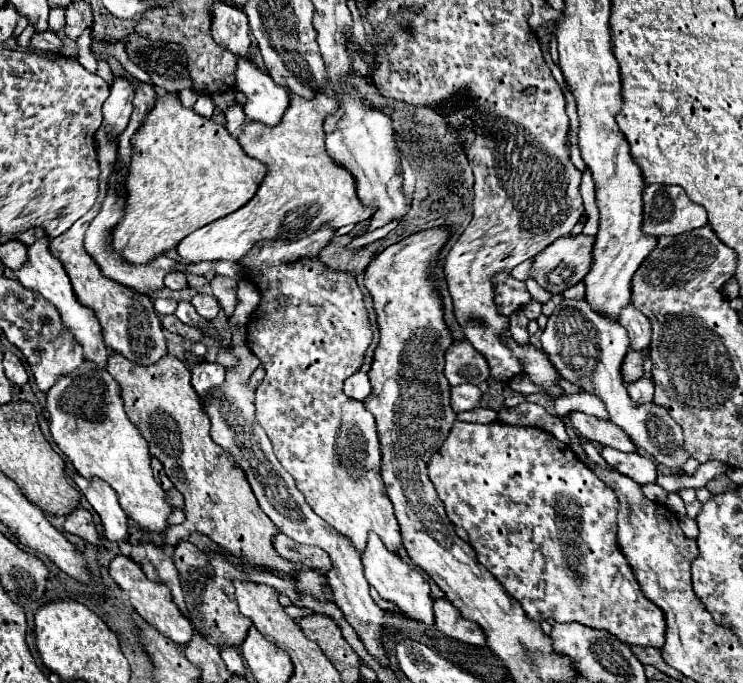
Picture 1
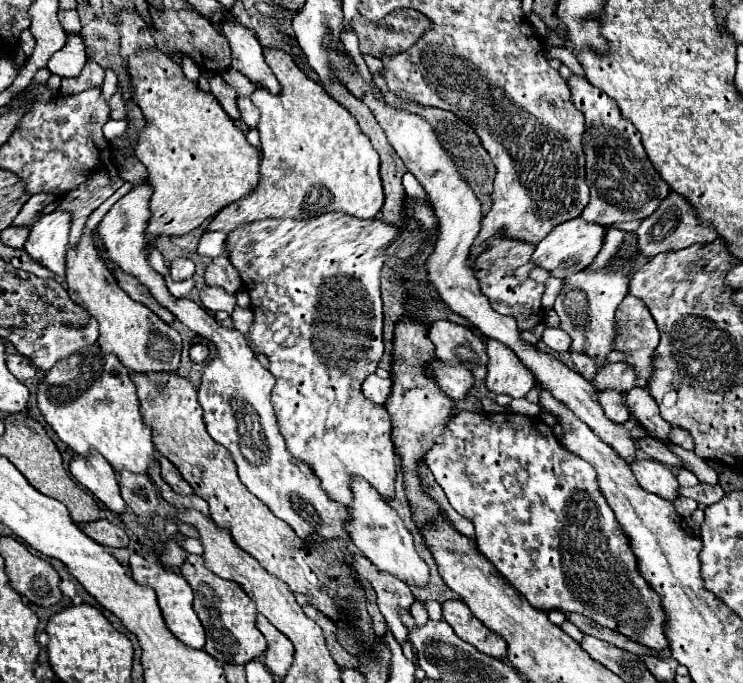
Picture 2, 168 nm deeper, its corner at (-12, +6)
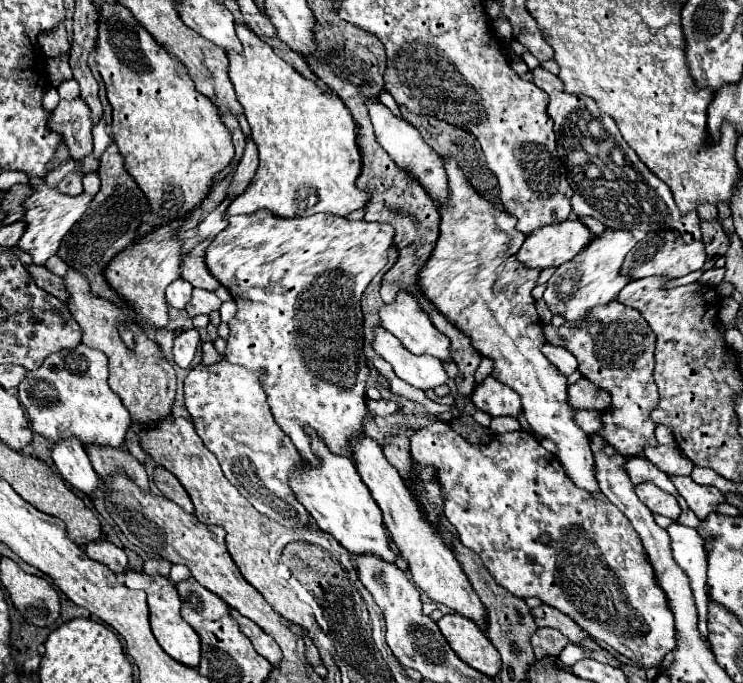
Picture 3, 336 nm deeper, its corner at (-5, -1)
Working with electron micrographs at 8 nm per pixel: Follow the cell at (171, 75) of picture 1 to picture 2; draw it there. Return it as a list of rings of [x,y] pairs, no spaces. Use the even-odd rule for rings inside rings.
[[[212,76],[210,78],[210,90],[212,94],[218,98],[220,106],[228,112],[228,116],[238,122],[240,120],[240,110],[238,110],[238,98],[236,98],[236,92],[220,78],[220,76]]]

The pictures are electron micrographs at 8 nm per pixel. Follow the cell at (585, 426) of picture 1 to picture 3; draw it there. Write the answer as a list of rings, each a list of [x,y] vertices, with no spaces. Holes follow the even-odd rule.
[[[669,475],[671,483],[679,489],[679,495],[683,495],[683,499],[687,501],[689,509],[699,517],[705,519],[709,513],[715,511],[715,505],[725,501],[725,497],[721,495],[719,489],[709,487],[709,485],[699,485],[695,483],[691,477],[681,477],[681,475]]]

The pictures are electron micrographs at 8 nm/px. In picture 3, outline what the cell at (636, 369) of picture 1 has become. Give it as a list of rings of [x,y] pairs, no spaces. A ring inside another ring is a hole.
[[[579,379],[569,385],[569,403],[573,409],[599,409],[605,411],[609,407],[609,393],[601,391],[601,387],[593,387],[589,379]]]

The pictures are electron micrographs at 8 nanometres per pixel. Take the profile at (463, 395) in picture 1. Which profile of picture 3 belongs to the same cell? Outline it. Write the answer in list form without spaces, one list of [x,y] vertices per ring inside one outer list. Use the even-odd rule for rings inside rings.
[[[381,327],[375,331],[373,347],[387,363],[391,363],[399,379],[421,391],[441,387],[449,379],[443,363],[437,357],[413,355],[411,351],[405,351],[405,347],[397,343],[397,337],[389,335],[389,331]]]

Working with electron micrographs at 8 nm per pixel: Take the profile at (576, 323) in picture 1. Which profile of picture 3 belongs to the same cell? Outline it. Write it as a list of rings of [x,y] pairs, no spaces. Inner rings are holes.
[[[607,229],[601,237],[595,237],[593,243],[585,247],[585,251],[581,251],[573,261],[557,267],[547,281],[547,289],[543,295],[551,313],[561,315],[573,327],[581,327],[593,307],[611,303],[617,293],[631,281],[629,275],[621,275],[621,265],[625,261],[625,255],[635,247],[635,243],[637,241],[629,231]]]

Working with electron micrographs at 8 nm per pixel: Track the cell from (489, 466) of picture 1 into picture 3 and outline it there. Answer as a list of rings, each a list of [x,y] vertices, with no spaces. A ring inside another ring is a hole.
[[[437,421],[425,429],[419,429],[413,433],[411,437],[411,457],[415,459],[415,463],[419,463],[421,467],[431,467],[437,479],[437,485],[441,487],[443,493],[443,511],[447,515],[447,519],[451,521],[451,525],[459,531],[459,539],[463,541],[465,547],[469,547],[471,551],[475,551],[485,569],[493,575],[493,579],[505,587],[507,591],[511,591],[515,597],[521,599],[529,599],[529,597],[537,597],[541,599],[545,605],[555,607],[557,611],[569,615],[581,629],[585,629],[593,639],[599,639],[607,645],[611,645],[617,653],[641,663],[643,667],[651,667],[651,665],[659,665],[661,659],[665,657],[665,653],[669,653],[675,643],[675,627],[673,627],[673,613],[669,611],[665,593],[661,591],[661,587],[657,587],[655,575],[653,575],[653,567],[649,567],[649,559],[645,555],[645,549],[639,541],[639,535],[635,533],[635,529],[631,527],[629,519],[613,505],[609,503],[609,499],[605,499],[605,495],[597,495],[591,497],[587,491],[575,487],[575,483],[565,475],[565,469],[561,467],[559,459],[549,453],[547,449],[543,449],[537,441],[537,437],[529,431],[513,431],[513,433],[493,433],[489,443],[475,443],[471,445],[467,439],[463,439],[447,421]],[[547,533],[549,535],[549,543],[541,541],[541,535]]]

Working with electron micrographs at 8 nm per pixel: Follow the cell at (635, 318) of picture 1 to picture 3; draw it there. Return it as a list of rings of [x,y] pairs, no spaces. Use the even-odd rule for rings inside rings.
[[[613,301],[603,307],[595,307],[589,313],[589,323],[573,331],[569,323],[563,323],[559,329],[551,325],[543,327],[543,333],[549,343],[563,345],[579,361],[579,371],[583,377],[593,381],[597,387],[603,387],[611,393],[611,405],[603,413],[603,431],[601,435],[609,445],[613,445],[621,455],[633,457],[645,445],[655,445],[655,423],[649,413],[657,407],[659,395],[653,379],[653,349],[655,335],[645,323],[641,313],[629,305]]]

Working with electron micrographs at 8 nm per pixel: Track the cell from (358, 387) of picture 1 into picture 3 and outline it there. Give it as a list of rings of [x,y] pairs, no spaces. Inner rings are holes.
[[[367,399],[367,409],[371,415],[389,415],[393,411],[397,411],[397,405],[393,401],[385,401],[385,399]]]

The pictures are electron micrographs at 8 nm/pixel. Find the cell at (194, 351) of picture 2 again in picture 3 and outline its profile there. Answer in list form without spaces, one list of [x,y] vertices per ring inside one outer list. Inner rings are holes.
[[[189,329],[189,331],[183,331],[181,335],[177,335],[175,345],[173,345],[175,363],[179,367],[189,367],[193,357],[195,357],[195,351],[197,351],[199,343],[201,343],[201,339],[199,339],[197,329]]]

